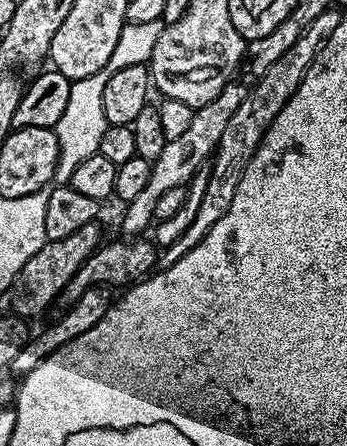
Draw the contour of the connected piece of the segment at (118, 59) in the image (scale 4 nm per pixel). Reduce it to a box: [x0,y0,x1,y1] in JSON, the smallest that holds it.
[55,21,163,182]

